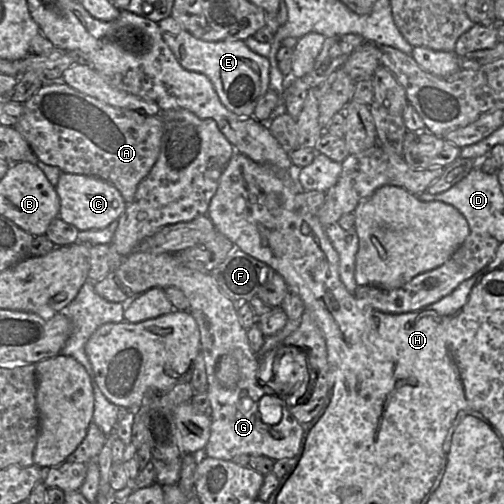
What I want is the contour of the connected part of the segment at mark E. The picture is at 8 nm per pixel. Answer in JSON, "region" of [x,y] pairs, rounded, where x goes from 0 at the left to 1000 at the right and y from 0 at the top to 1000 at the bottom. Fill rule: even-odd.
{"region":[[[339,32],[313,44],[321,75],[357,129],[405,147],[423,167],[440,206],[474,232],[500,232],[512,198],[534,179],[536,119],[500,101],[482,79],[407,81],[383,71]]]}

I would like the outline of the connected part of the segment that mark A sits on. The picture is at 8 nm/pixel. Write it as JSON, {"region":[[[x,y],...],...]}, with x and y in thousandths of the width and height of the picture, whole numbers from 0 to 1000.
{"region":[[[89,167],[48,206],[48,224],[40,238],[26,250],[56,282],[73,315],[101,329],[115,331],[123,341],[194,351],[232,373],[250,403],[266,395],[276,363],[296,345],[313,317],[323,270],[323,240],[317,228],[296,230],[282,220],[254,218],[218,210],[187,192],[169,188],[133,167]]]}

